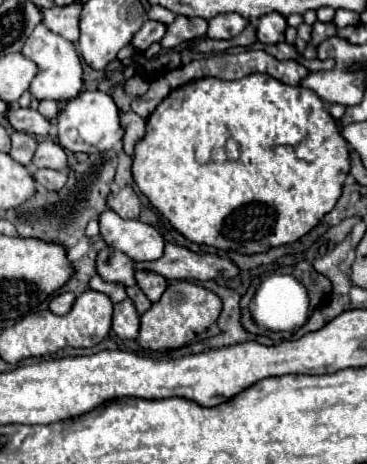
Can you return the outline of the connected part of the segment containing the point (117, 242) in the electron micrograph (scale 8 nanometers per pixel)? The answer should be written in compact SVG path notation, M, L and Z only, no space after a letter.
M105 210L99 216L99 228L103 240L135 262L149 262L163 256L161 234L141 220L123 220L117 212Z

